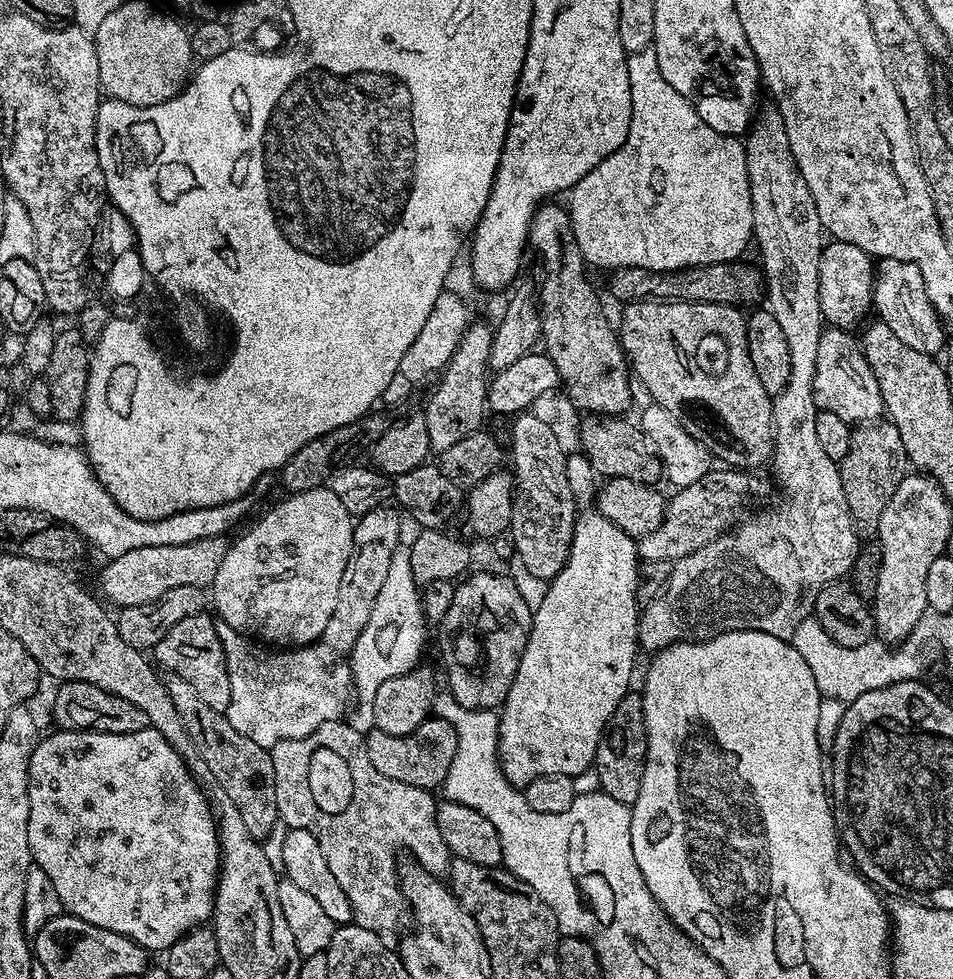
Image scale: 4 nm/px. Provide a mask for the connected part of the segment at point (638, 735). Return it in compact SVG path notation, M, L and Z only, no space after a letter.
M629 690L618 702L618 710L608 719L604 733L600 735L600 745L596 751L594 768L598 772L599 791L618 798L618 802L631 805L642 790L642 774L648 749L648 730L644 717L644 697L639 691Z

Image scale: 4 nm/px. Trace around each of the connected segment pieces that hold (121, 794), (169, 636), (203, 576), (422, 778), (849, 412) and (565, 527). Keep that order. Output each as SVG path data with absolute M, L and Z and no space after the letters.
M148 727L146 730L138 730L137 732L127 732L126 734L118 734L117 732L97 732L95 730L56 730L53 736L48 736L37 743L36 748L32 752L32 756L28 759L28 797L30 798L30 818L28 819L28 841L30 842L30 851L34 864L41 867L46 872L50 882L53 883L54 890L57 891L59 907L63 909L67 915L76 916L84 922L92 923L96 927L104 927L106 930L116 931L120 935L128 936L133 943L139 945L144 950L149 948L171 949L181 936L185 934L193 925L199 923L202 916L211 917L214 912L214 891L216 881L218 879L218 867L220 862L220 852L218 845L218 830L214 825L213 819L210 820L208 814L208 806L204 802L203 796L200 794L196 784L192 781L192 776L188 773L185 759L176 752L170 742L166 742L166 738L162 738L162 734L158 734L158 730Z
M204 614L182 618L182 622L178 622L178 626L170 629L157 642L154 655L157 660L155 663L165 673L190 682L190 686L194 686L198 698L202 698L202 702L206 702L206 706L219 712L224 712L227 709L230 700L230 680L228 667L224 662L224 648L220 645L217 625L212 625L204 617Z
M219 535L182 545L142 546L138 550L111 557L105 563L108 565L100 572L100 588L105 596L103 599L109 605L116 604L117 609L122 609L139 604L152 604L159 596L166 594L166 590L177 586L209 587L227 547L227 541Z
M429 718L423 720L410 734L401 736L386 734L373 727L366 736L366 750L378 774L386 774L386 778L394 778L394 782L406 782L406 786L436 790L443 785L450 770L450 762L454 762L458 738L454 726L448 720Z
M828 326L819 333L813 390L819 411L838 414L838 418L845 420L848 425L856 426L864 421L879 421L876 419L885 415L885 408L873 365L868 364L861 352L861 345L855 339L852 341L848 332L851 331L840 326Z
M525 410L513 419L516 421L512 424L512 464L516 467L516 476L520 479L520 485L516 488L516 501L512 500L510 504L512 510L510 535L512 534L512 540L516 543L515 555L520 560L526 562L526 566L530 566L532 572L538 573L544 580L551 582L551 580L564 569L564 563L568 561L568 552L572 548L572 535L576 532L576 517L578 513L576 511L574 495L572 495L570 490L569 479L566 478L566 464L568 457L566 455L565 445L558 442L558 438L554 434L551 423L549 423L547 419L545 421L539 420L538 417L531 416L532 414L531 411Z

